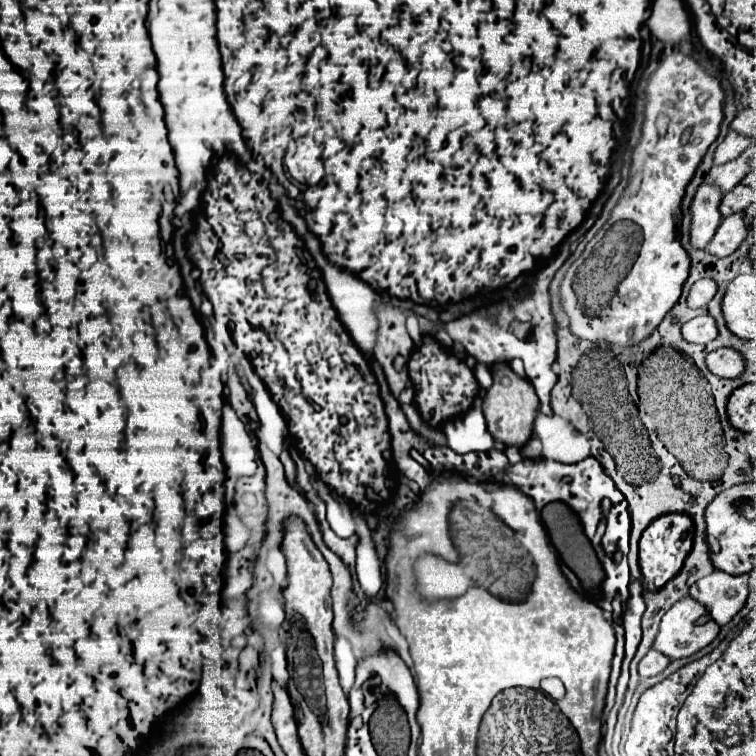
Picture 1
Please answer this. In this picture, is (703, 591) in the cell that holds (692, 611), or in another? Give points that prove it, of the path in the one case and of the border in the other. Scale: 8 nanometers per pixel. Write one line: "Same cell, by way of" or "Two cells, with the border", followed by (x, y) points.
Two cells, with the border (688, 595), (690, 595), (690, 597), (693, 597), (697, 602), (700, 602), (706, 608), (707, 618), (717, 622), (717, 624), (720, 627)

